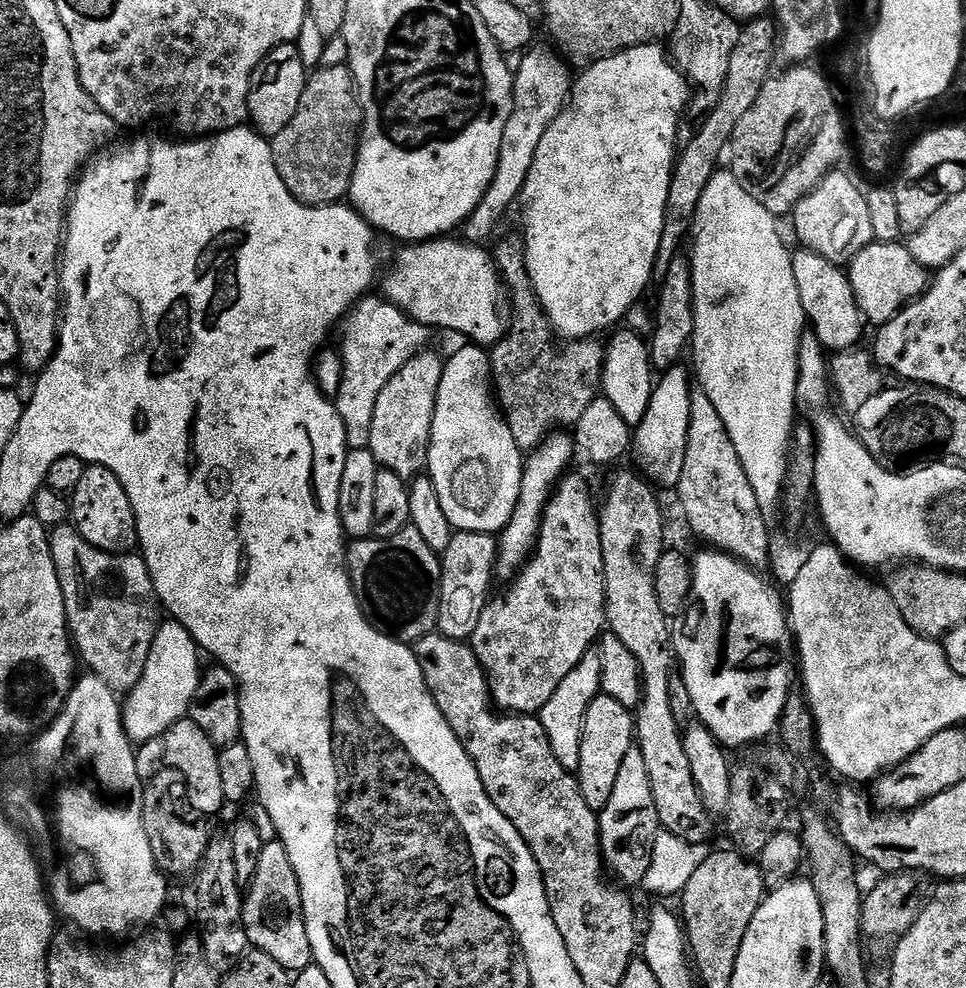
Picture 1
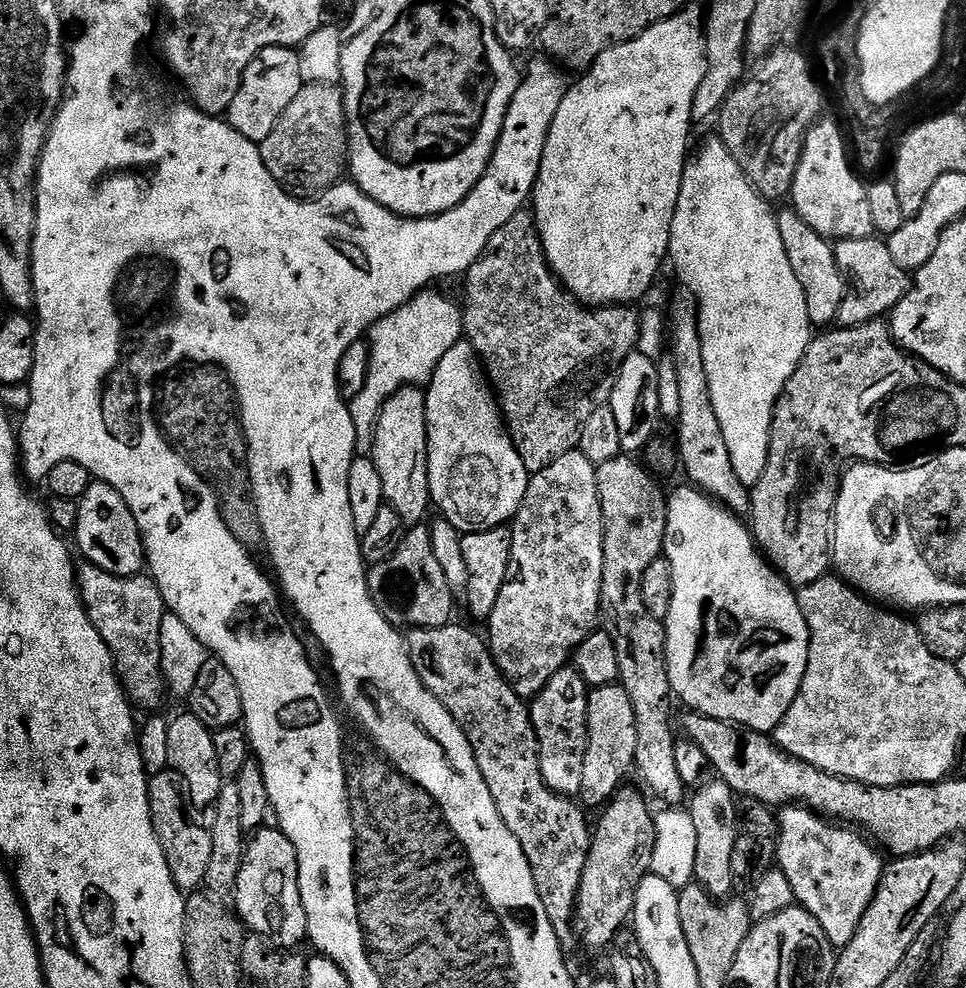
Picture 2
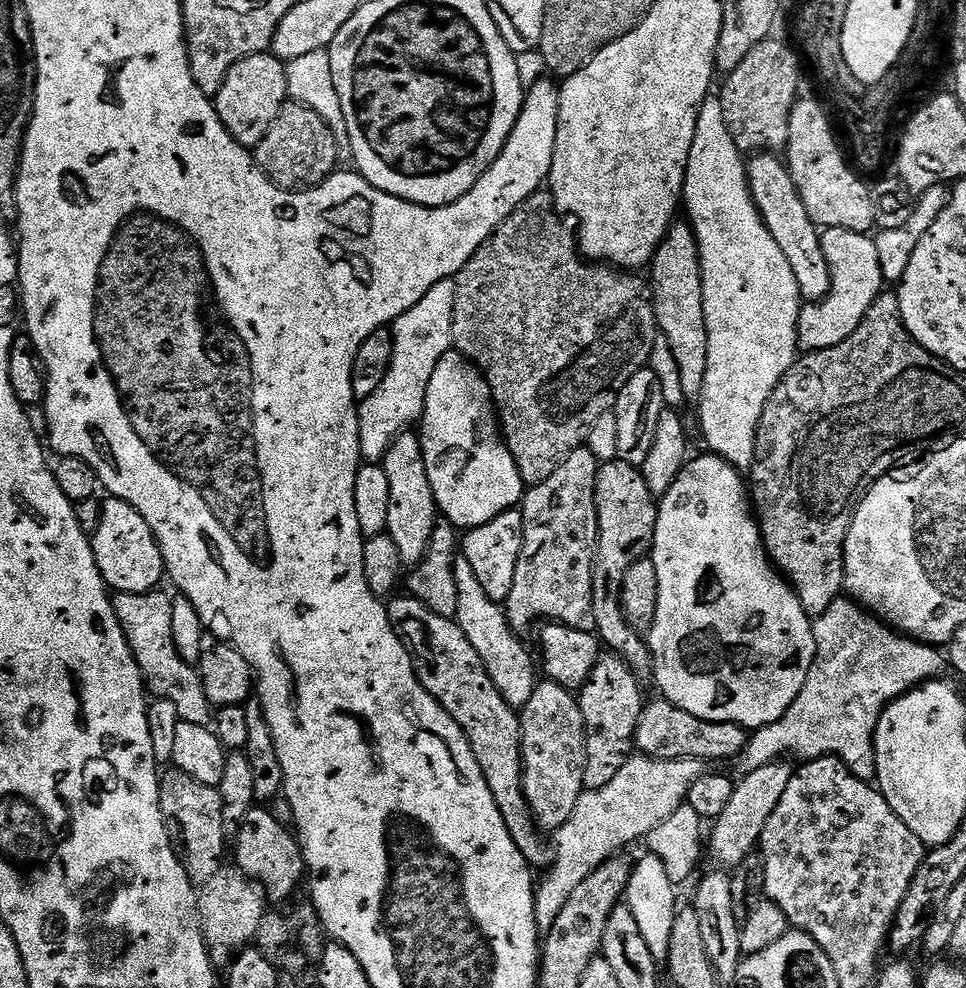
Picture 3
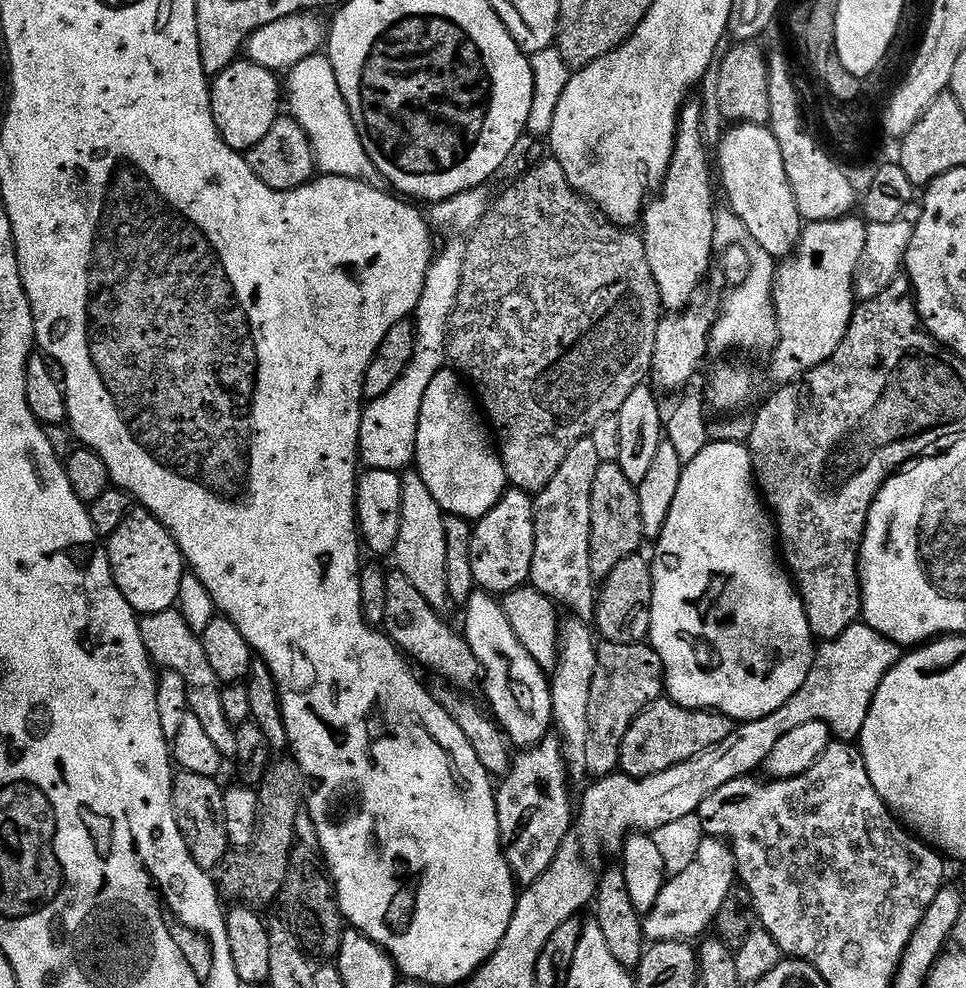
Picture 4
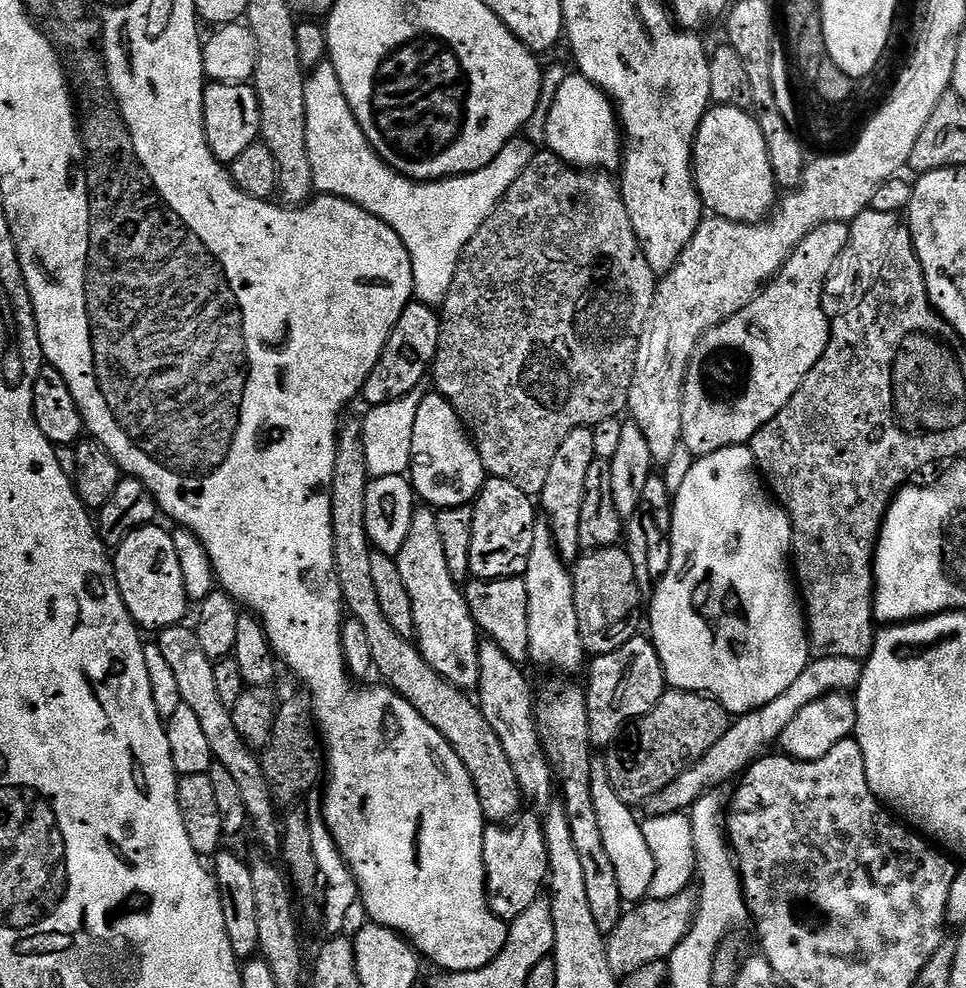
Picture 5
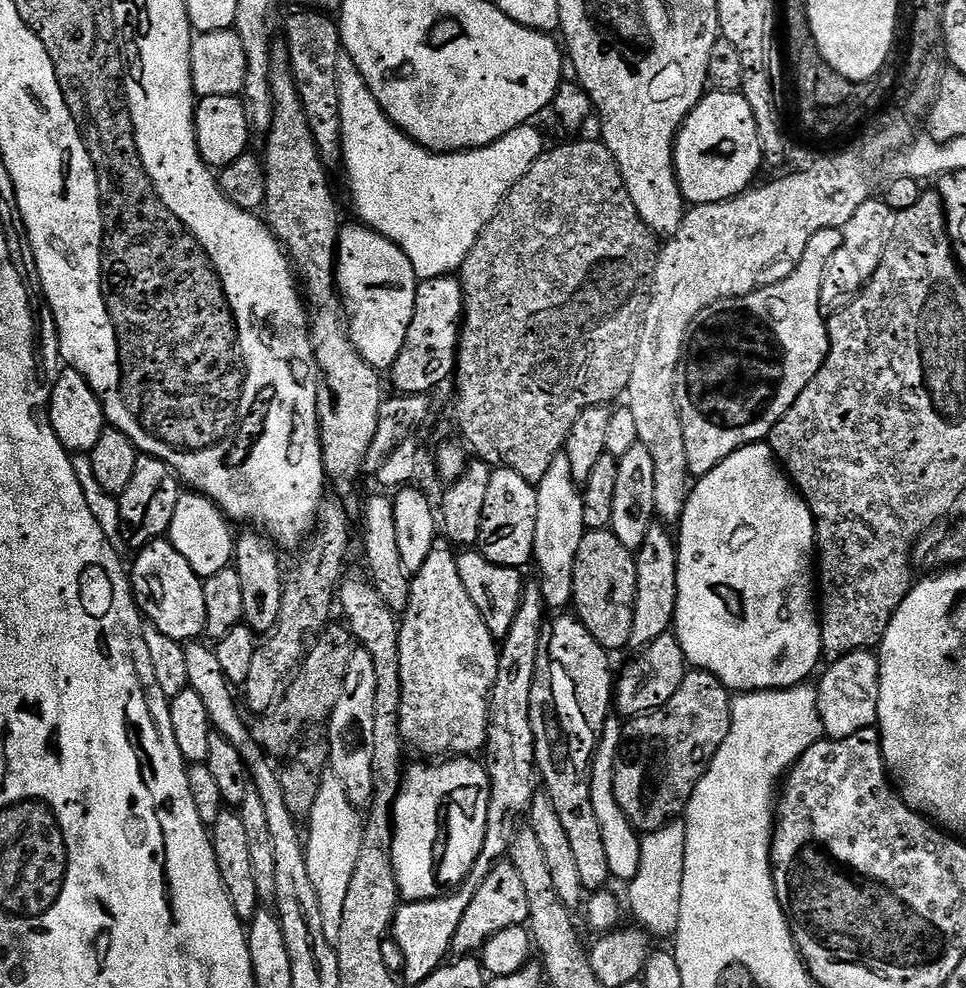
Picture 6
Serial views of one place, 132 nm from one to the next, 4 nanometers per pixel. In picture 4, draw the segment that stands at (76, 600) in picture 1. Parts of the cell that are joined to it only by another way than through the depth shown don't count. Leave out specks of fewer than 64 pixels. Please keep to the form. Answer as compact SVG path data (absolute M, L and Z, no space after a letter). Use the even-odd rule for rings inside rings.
M167 608L165 612L149 616L141 615L139 621L142 642L146 646L148 655L161 669L164 667L177 672L189 684L186 699L191 715L196 716L198 722L202 722L210 742L218 746L218 750L225 758L235 757L238 750L236 729L230 722L226 722L226 714L222 710L222 698L220 697L221 685L216 679L214 670L210 670L206 650L197 632L190 630L190 626L186 626L186 618L182 618L182 614L176 608Z

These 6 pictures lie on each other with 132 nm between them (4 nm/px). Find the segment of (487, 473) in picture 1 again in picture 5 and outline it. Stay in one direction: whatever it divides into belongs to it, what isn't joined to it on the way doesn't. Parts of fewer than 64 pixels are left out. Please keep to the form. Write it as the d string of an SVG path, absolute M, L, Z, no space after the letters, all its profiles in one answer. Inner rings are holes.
M432 390L418 406L412 439L410 479L419 499L436 510L460 510L471 505L484 488L486 469L456 408L439 392Z

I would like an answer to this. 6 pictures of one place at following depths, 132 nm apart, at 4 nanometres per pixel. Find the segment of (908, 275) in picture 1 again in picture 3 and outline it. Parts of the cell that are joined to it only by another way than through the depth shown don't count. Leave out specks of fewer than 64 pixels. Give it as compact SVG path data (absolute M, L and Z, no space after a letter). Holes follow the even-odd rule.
M826 228L820 233L822 254L830 266L830 290L826 298L808 302L801 307L798 318L798 345L805 353L821 352L846 342L866 318L870 306L885 291L886 281L882 264L878 262L878 246L871 235L854 230Z

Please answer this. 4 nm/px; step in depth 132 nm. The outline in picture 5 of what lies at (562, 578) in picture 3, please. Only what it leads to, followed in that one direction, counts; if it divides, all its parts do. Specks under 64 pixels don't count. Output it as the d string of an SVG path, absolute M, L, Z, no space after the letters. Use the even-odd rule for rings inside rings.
M591 427L579 428L562 442L555 455L554 462L548 471L544 487L539 489L538 500L542 505L542 512L548 515L552 523L552 536L556 539L555 551L559 552L565 561L572 562L581 555L580 547L580 519L582 518L582 502L584 501L584 479L590 466L597 460L594 450L594 431Z

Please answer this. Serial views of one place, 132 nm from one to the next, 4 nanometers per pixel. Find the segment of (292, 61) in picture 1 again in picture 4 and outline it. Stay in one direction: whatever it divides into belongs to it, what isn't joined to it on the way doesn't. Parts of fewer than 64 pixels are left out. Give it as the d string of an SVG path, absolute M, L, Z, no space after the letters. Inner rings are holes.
M244 58L231 64L226 71L211 81L214 122L218 126L221 138L235 152L246 154L251 148L258 146L258 142L266 138L270 126L274 126L278 119L279 112L276 111L279 110L280 104L282 108L282 84L276 80L279 80L277 73Z

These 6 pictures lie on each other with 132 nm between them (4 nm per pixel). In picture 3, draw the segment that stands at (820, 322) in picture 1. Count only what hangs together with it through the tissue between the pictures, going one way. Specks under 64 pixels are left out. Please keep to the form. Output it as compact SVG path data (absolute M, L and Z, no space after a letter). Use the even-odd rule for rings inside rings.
M756 154L747 161L746 167L750 194L765 226L770 234L774 234L774 242L782 246L782 254L786 254L786 262L790 262L794 278L798 278L801 301L815 302L826 298L832 283L826 254L822 254L821 229L816 227L810 214L806 214L806 206L802 206L798 186L794 186L794 178L788 172L787 163L776 154Z

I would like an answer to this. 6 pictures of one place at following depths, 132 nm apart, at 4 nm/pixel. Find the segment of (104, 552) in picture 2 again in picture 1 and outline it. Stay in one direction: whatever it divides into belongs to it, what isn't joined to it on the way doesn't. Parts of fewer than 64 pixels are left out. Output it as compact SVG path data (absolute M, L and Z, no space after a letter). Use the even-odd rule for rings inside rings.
M97 464L85 467L82 482L78 482L76 489L70 493L70 503L72 506L71 523L78 530L78 534L82 534L86 542L90 542L90 546L113 554L128 554L137 547L136 515L130 506L130 498L126 498L126 490L122 490L122 482L118 482L118 478L114 478L110 470Z

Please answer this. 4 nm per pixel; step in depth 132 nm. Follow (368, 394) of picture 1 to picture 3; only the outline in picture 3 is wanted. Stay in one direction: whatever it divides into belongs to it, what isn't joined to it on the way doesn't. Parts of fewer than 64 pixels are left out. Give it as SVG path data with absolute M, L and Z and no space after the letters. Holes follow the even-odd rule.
M455 279L443 280L434 285L422 298L422 302L418 302L410 310L406 310L406 314L402 314L398 319L391 324L392 337L394 338L394 358L390 362L390 370L386 374L386 378L382 382L382 386L378 386L378 390L374 390L374 394L370 394L370 398L359 401L358 411L360 417L358 418L358 434L360 435L360 455L369 464L380 464L384 456L390 450L392 443L398 439L404 432L409 431L419 421L424 414L424 407L426 406L426 390L430 386L430 378L434 378L434 370L438 370L438 362L442 362L442 354L453 351L454 345L452 343L452 335L454 334L454 294L456 293Z

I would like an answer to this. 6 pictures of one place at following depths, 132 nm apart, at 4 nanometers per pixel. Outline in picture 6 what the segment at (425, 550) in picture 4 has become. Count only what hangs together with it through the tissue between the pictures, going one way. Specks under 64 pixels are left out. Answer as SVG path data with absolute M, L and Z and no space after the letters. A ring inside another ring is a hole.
M433 554L422 566L420 572L415 573L410 580L410 602L408 609L402 613L400 620L400 682L402 702L400 706L400 737L409 749L412 748L424 758L468 758L476 751L483 749L488 743L488 699L492 697L494 678L498 678L498 662L500 661L500 649L497 637L486 630L486 622L482 622L482 614L478 614L478 606L470 602L470 594L466 594L466 586L462 586L462 578L458 578L458 566L456 556L440 556Z

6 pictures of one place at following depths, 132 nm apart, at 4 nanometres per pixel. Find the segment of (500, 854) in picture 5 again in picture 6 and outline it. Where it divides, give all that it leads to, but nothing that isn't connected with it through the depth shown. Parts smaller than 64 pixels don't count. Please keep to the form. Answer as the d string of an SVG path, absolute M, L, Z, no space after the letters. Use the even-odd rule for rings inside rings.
M511 862L495 864L482 886L478 886L478 894L466 906L466 914L462 914L462 922L452 939L451 951L456 954L472 954L483 949L485 941L494 934L507 928L519 928L527 925L530 905L526 898L526 885L521 875Z

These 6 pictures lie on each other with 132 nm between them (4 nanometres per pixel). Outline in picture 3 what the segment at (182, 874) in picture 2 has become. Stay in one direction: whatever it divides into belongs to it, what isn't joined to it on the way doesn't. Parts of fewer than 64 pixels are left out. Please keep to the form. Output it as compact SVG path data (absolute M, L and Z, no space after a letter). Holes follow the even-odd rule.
M179 770L168 771L165 771L160 778L162 818L186 874L197 885L201 885L214 878L214 874L218 874L226 864L224 860L226 829L222 794L219 787L206 786L190 778L190 774Z

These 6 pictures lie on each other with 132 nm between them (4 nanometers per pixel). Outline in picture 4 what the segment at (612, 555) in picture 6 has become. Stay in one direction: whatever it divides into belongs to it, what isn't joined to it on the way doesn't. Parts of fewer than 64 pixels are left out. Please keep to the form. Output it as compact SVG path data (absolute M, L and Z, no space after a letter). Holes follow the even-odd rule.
M644 554L627 556L599 585L594 628L610 644L643 644L652 621L652 565Z

